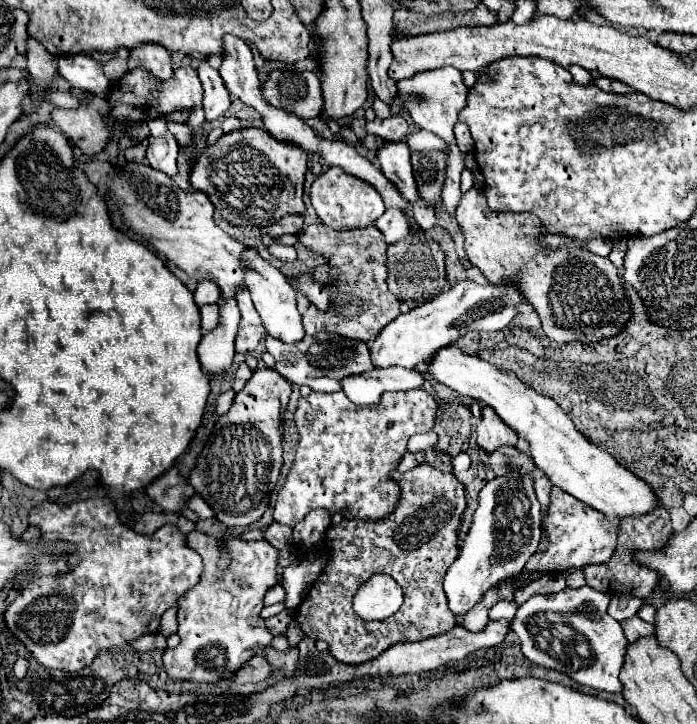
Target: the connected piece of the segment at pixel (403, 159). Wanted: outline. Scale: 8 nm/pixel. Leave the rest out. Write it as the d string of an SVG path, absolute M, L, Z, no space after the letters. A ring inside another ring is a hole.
M385 141L379 149L377 149L377 161L381 171L385 171L385 175L389 175L389 179L393 179L393 185L401 191L401 195L405 195L405 199L409 199L409 203L417 203L417 205L425 205L421 203L421 199L417 199L417 185L413 183L413 173L411 173L411 163L409 163L409 149L405 143L401 141Z

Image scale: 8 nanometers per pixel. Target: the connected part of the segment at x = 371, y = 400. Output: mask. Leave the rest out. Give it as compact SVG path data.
M387 367L341 379L341 391L355 405L375 405L385 391L409 391L423 385L423 375L415 369Z

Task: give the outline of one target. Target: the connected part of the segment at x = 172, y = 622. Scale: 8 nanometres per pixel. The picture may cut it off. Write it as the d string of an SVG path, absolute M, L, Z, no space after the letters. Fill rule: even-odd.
M171 607L171 609L163 615L163 619L161 619L159 633L165 635L165 637L169 637L169 635L173 635L175 631L177 631L177 607Z

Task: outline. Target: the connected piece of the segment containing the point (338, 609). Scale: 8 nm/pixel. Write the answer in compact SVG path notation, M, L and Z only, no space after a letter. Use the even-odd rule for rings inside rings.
M425 463L399 473L397 469L391 471L391 479L397 481L401 487L401 503L385 523L361 523L357 519L343 519L339 525L333 525L325 533L325 549L329 553L327 565L317 577L317 581L311 585L307 597L297 607L295 621L301 627L301 631L311 639L323 639L329 645L329 653L349 665L359 665L375 659L385 649L389 649L393 643L401 641L421 641L435 635L443 635L449 629L457 625L455 615L447 607L447 599L443 593L443 577L447 569L453 565L453 561L459 555L457 545L457 527L461 523L461 515L465 511L465 489L463 485L451 475L437 471ZM377 573L391 575L403 589L403 605L401 609L383 621L363 621L353 613L353 595L355 591Z

